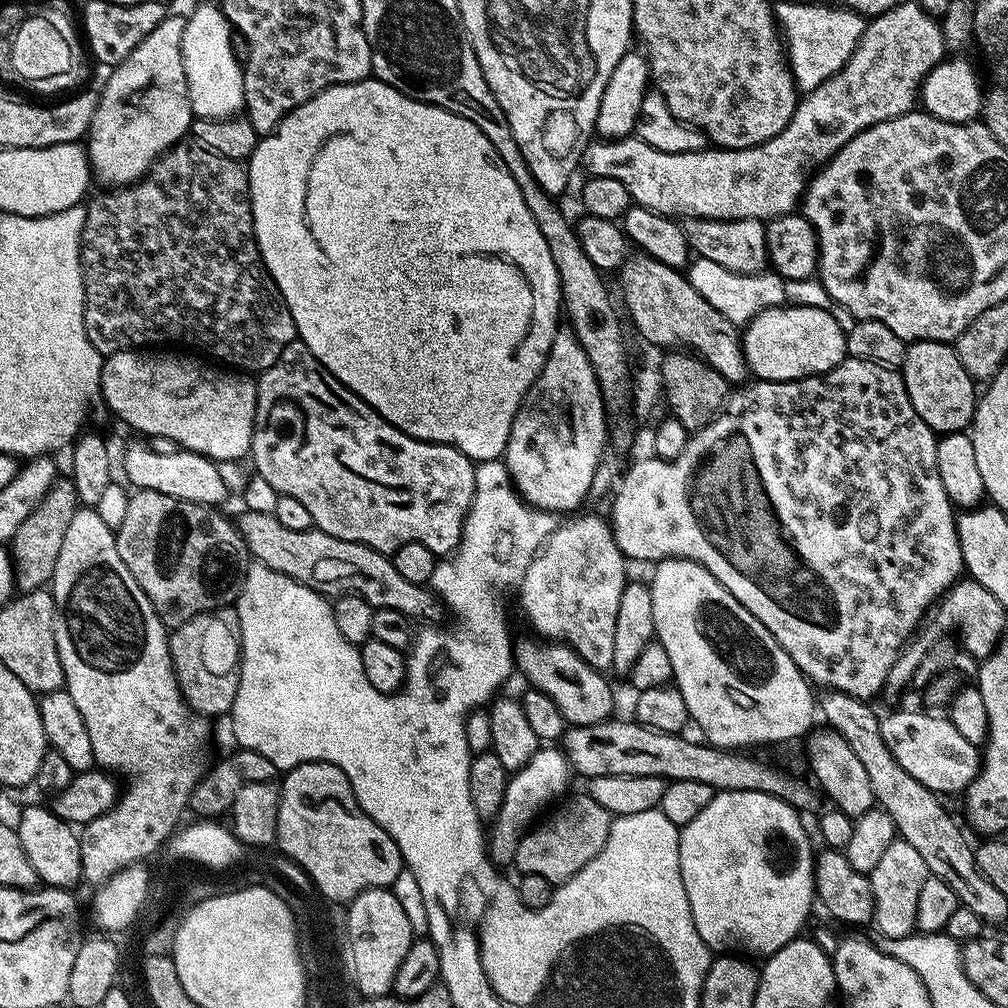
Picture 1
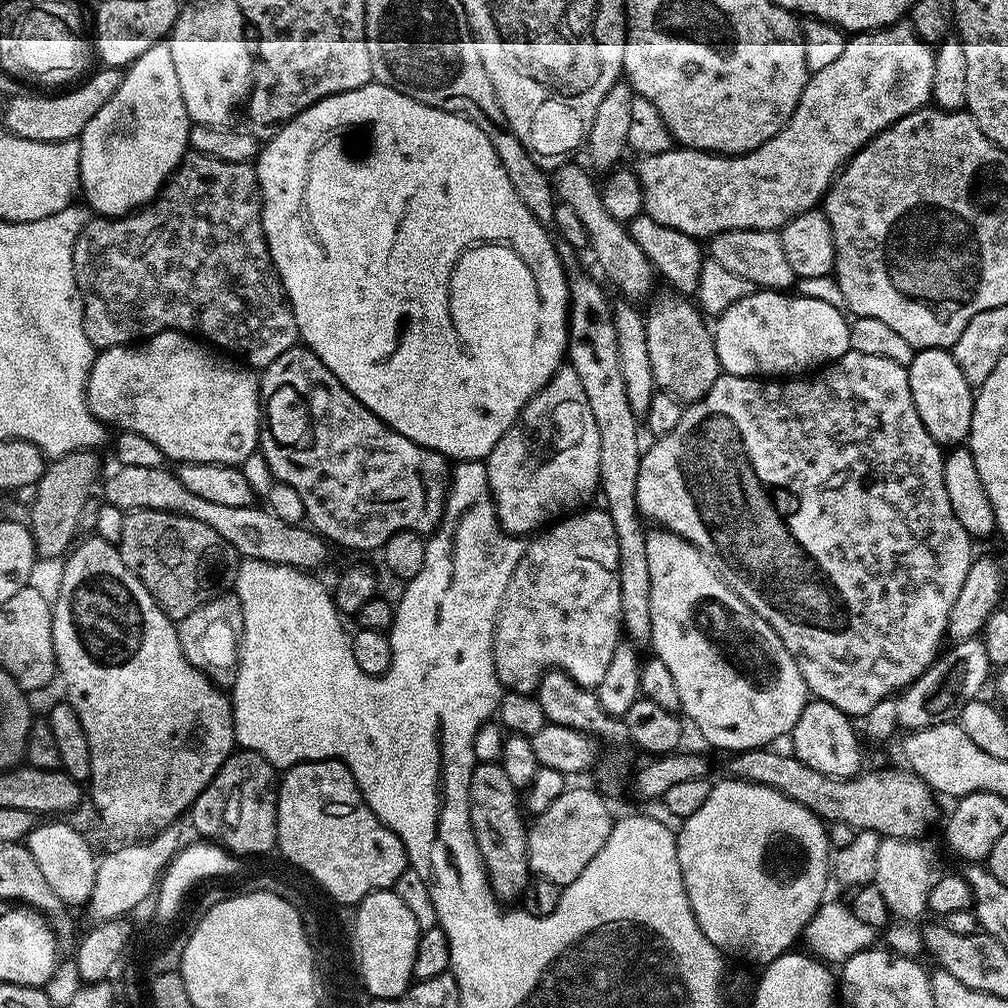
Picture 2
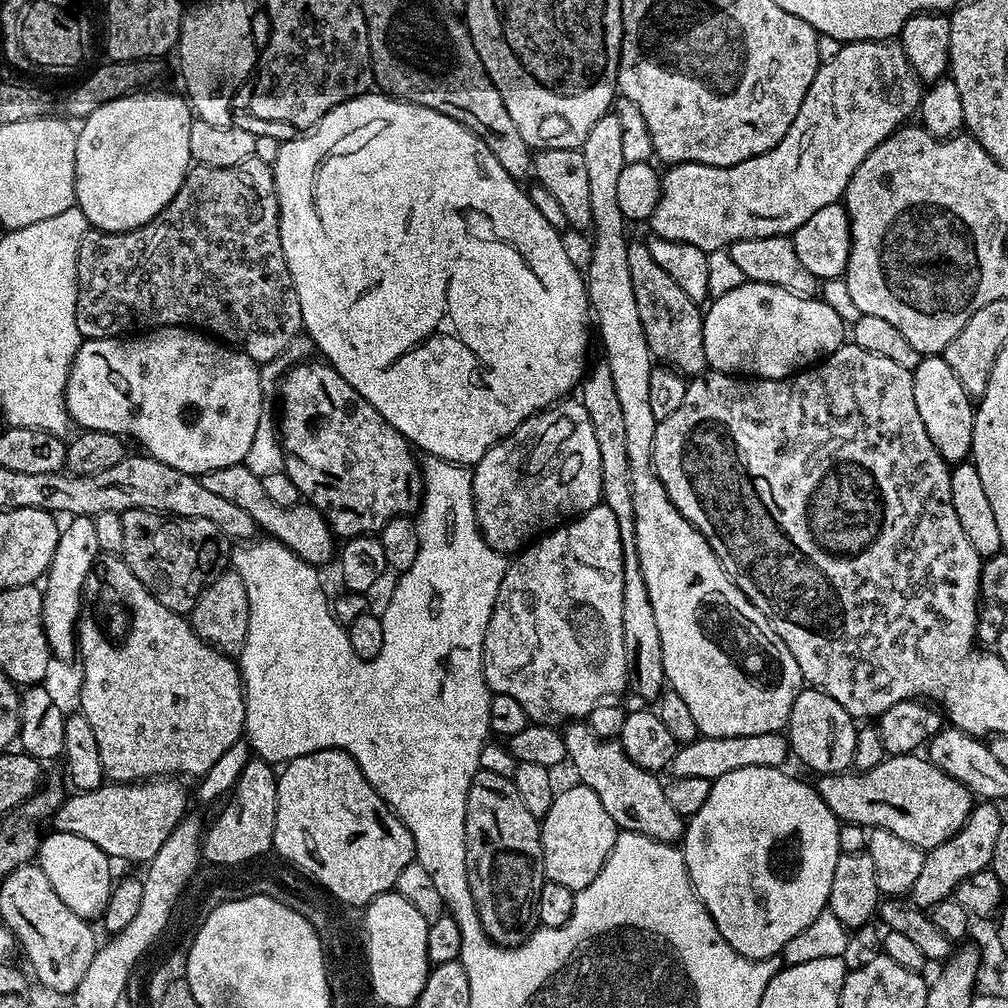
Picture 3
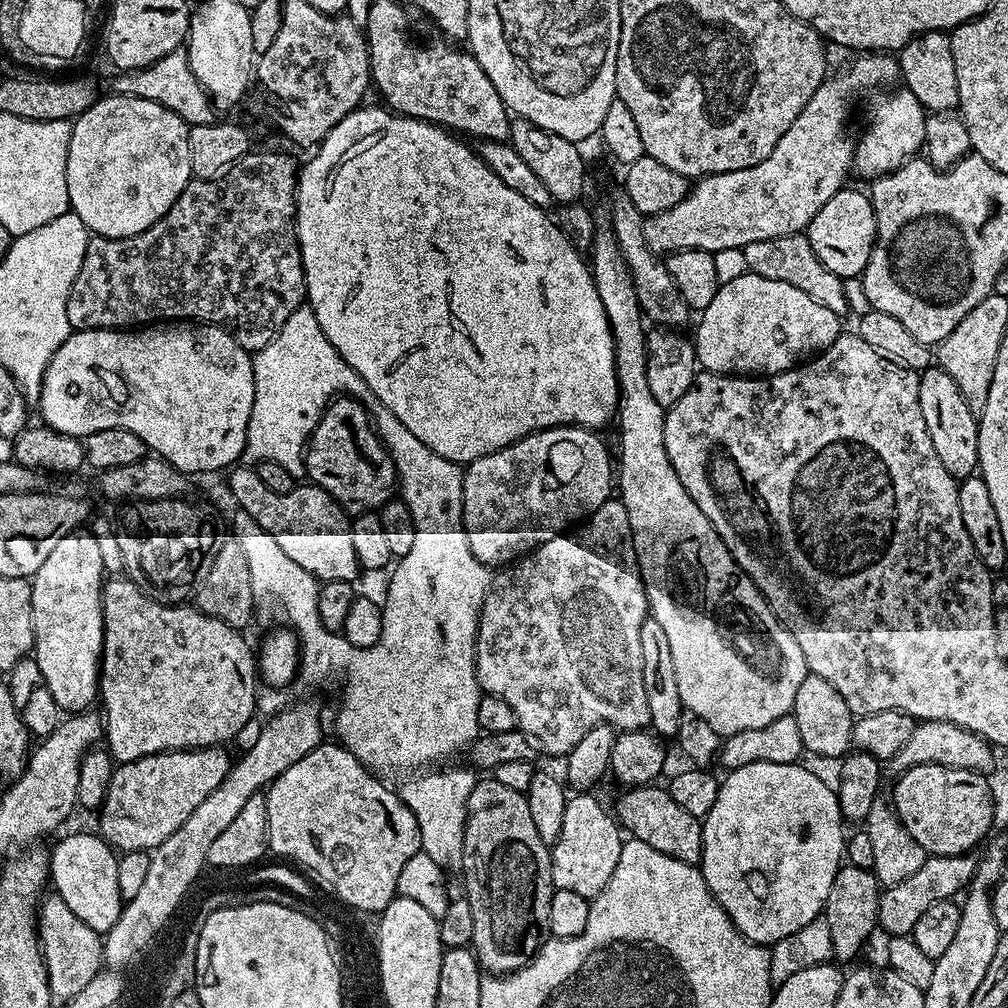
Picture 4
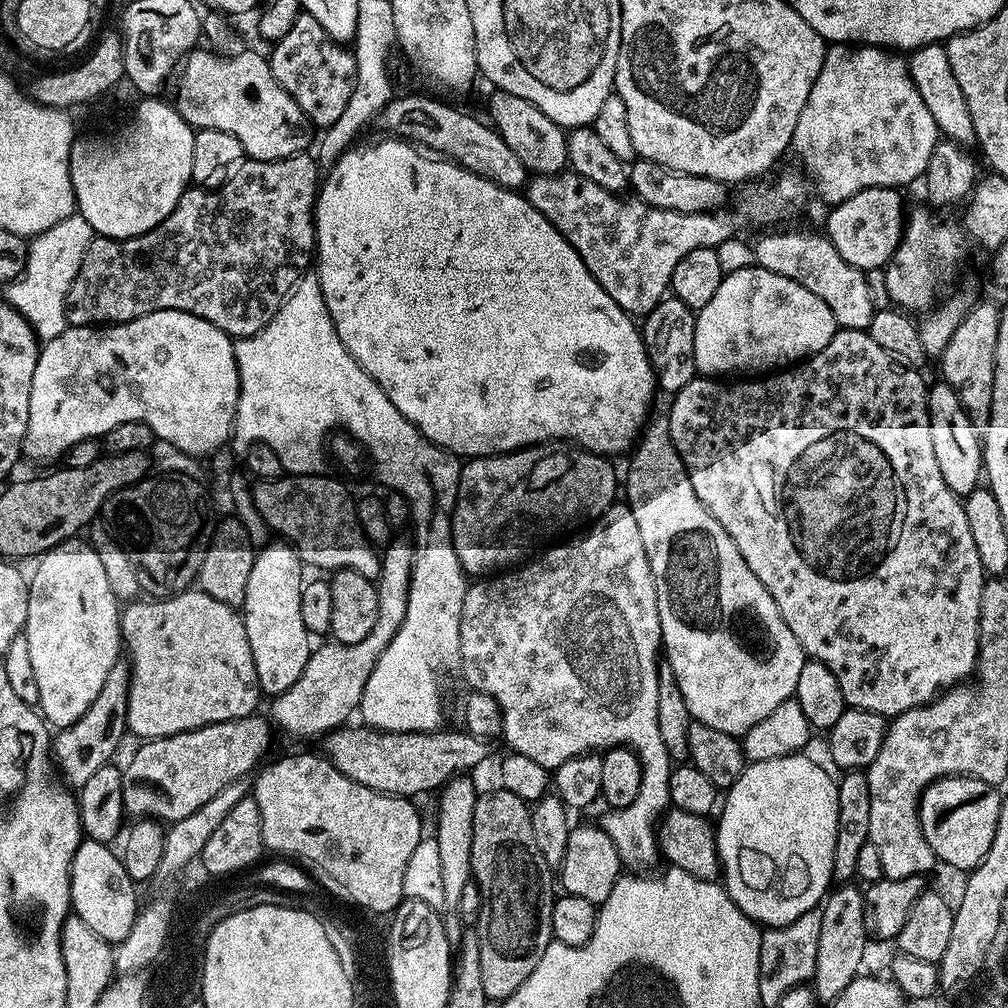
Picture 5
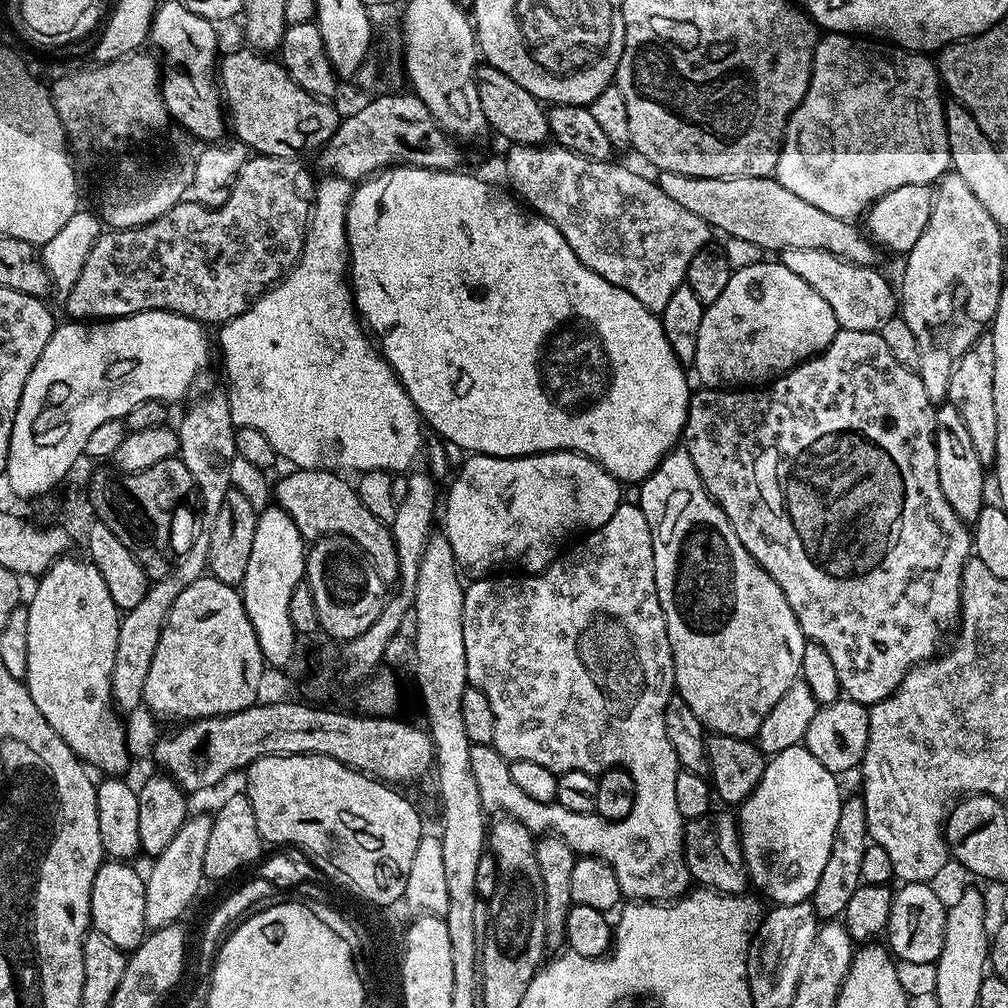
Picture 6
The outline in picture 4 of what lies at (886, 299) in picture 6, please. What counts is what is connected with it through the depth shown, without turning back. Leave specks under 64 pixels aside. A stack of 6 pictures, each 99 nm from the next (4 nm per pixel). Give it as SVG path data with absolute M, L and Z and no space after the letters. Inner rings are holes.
M807 235L762 238L762 242L750 242L743 249L749 272L758 274L762 278L774 278L774 282L790 282L790 286L798 286L802 294L814 298L814 302L826 306L826 310L834 310L836 316L844 318L849 315L844 280L830 274L830 270L822 266L818 254L814 254L810 246Z

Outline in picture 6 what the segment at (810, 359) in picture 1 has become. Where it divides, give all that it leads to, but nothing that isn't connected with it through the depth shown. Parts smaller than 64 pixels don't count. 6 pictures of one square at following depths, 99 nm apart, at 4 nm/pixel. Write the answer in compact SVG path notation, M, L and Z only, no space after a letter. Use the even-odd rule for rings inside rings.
M761 262L754 266L737 268L726 282L726 290L703 309L701 325L697 330L694 369L701 385L710 388L729 386L763 386L789 372L805 360L820 355L836 337L838 325L834 310L798 274L786 270L779 262Z

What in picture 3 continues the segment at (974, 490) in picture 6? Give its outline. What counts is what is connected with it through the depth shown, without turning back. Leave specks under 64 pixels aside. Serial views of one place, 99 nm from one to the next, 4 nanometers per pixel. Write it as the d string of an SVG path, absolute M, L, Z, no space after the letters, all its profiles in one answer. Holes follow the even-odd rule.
M943 355L924 356L917 368L912 369L914 382L914 403L918 406L918 414L926 426L926 434L930 434L930 442L934 442L934 450L942 454L949 465L955 466L967 461L972 454L974 438L973 397L962 390L962 382L950 366L946 366Z

